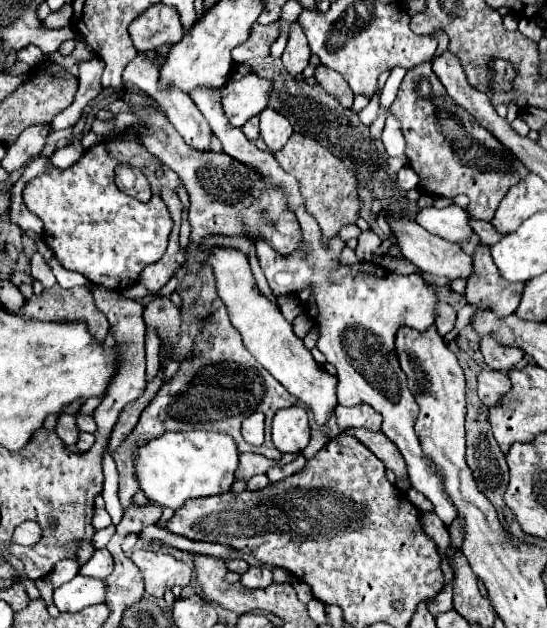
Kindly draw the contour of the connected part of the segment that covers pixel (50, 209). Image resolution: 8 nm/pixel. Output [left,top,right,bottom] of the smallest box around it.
[23,133,183,291]

